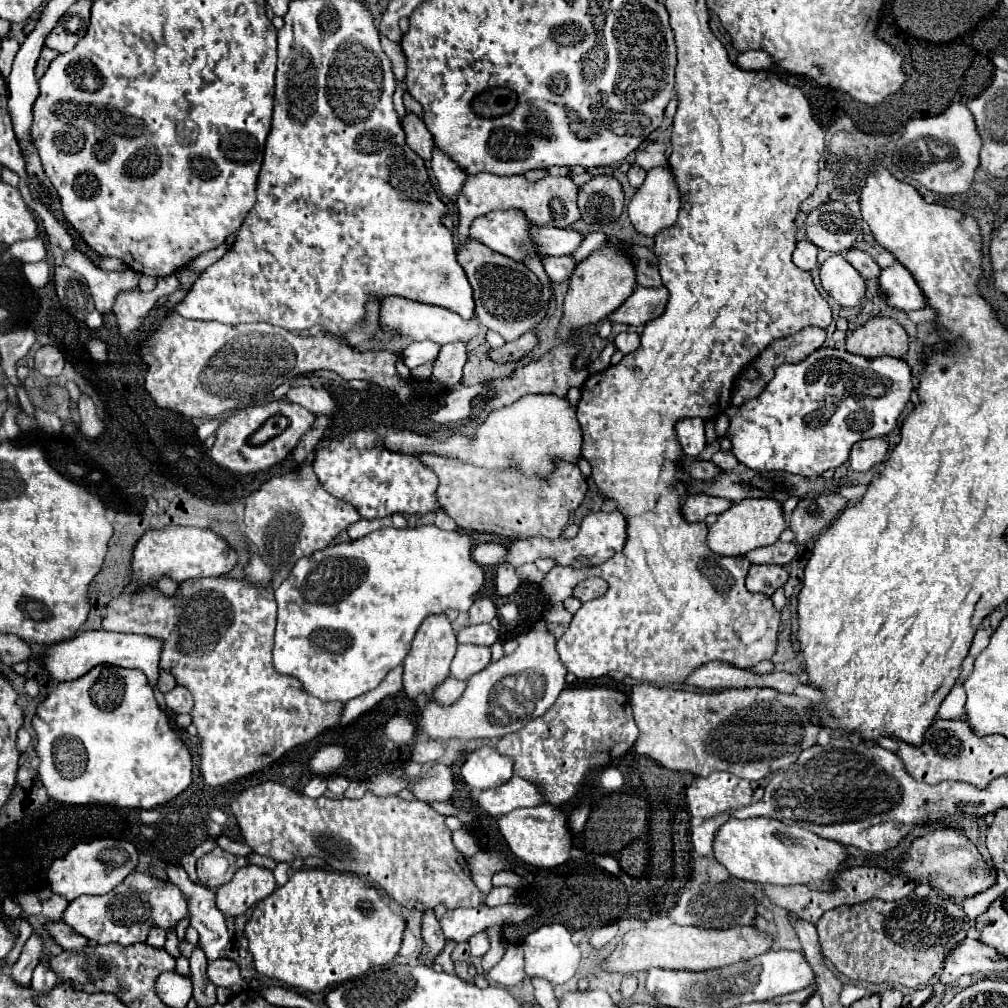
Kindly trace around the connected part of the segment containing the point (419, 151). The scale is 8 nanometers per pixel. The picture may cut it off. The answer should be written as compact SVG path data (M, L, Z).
M406 117L402 127L406 131L406 143L410 145L410 149L414 149L416 155L428 161L432 157L434 145L432 145L432 135L428 133L428 129L424 129L424 123L420 121L420 117Z

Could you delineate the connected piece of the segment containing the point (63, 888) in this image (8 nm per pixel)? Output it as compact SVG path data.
M94 839L88 843L76 843L62 859L56 859L48 869L50 889L72 901L80 895L104 895L124 881L138 865L138 851L132 843L122 839Z

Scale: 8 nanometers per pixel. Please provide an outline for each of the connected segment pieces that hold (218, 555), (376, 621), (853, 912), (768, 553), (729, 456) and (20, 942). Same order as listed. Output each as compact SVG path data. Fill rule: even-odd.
M166 527L160 531L148 531L136 543L134 557L134 581L138 585L156 583L160 575L170 575L176 583L192 577L216 577L226 575L238 563L238 551L228 545L224 537L210 529L198 527Z
M436 525L414 529L386 527L356 541L332 543L322 551L314 551L310 557L298 559L290 575L276 589L276 671L300 679L304 691L322 701L346 703L372 691L390 669L404 661L416 629L428 615L438 615L446 609L468 611L484 581L484 569L472 561L472 537L436 529Z
M928 895L924 899L920 897L906 897L902 901L882 901L882 899L870 899L870 901L864 901L864 903L858 903L858 905L852 905L852 907L836 907L836 909L830 909L826 911L818 923L816 923L816 929L818 929L818 939L820 939L820 949L822 949L822 955L826 961L830 961L832 965L836 965L836 969L846 975L850 981L868 981L868 983L898 983L898 985L904 985L904 987L920 987L920 985L926 985L934 975L938 975L944 967L944 959L948 957L948 953L958 947L964 937L966 937L966 931L968 931L968 925L966 925L966 915L964 915L964 907L960 901L952 901L948 897L940 897L940 895Z
M776 541L774 545L768 547L758 547L750 551L746 557L750 563L776 563L776 565L788 565L796 557L796 545L794 543L782 543Z
M721 450L716 452L712 456L711 461L722 468L724 471L729 471L739 464L731 450L728 452L721 452Z
M22 919L18 922L18 930L19 930L19 937L16 941L16 945L12 947L12 951L10 951L10 955L6 957L6 963L8 965L14 965L16 963L16 959L20 957L20 951L22 951L25 942L29 939L29 937L33 933L33 929L26 919Z

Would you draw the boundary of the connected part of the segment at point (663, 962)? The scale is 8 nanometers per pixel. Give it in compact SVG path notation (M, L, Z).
M657 918L642 929L628 931L616 945L614 953L606 959L606 967L618 973L636 973L650 967L700 971L752 959L770 951L770 947L772 937L758 931L754 925L736 925L728 929L698 929L692 925L676 925L668 918Z

